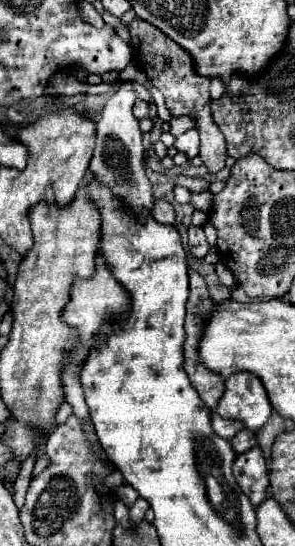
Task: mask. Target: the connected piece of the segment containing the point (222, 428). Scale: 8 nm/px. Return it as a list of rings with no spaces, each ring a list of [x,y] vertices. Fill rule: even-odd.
[[[218,413],[212,415],[212,427],[214,427],[214,433],[224,437],[224,439],[232,439],[238,431],[242,431],[242,423],[238,421],[228,421],[228,419],[222,419]]]

